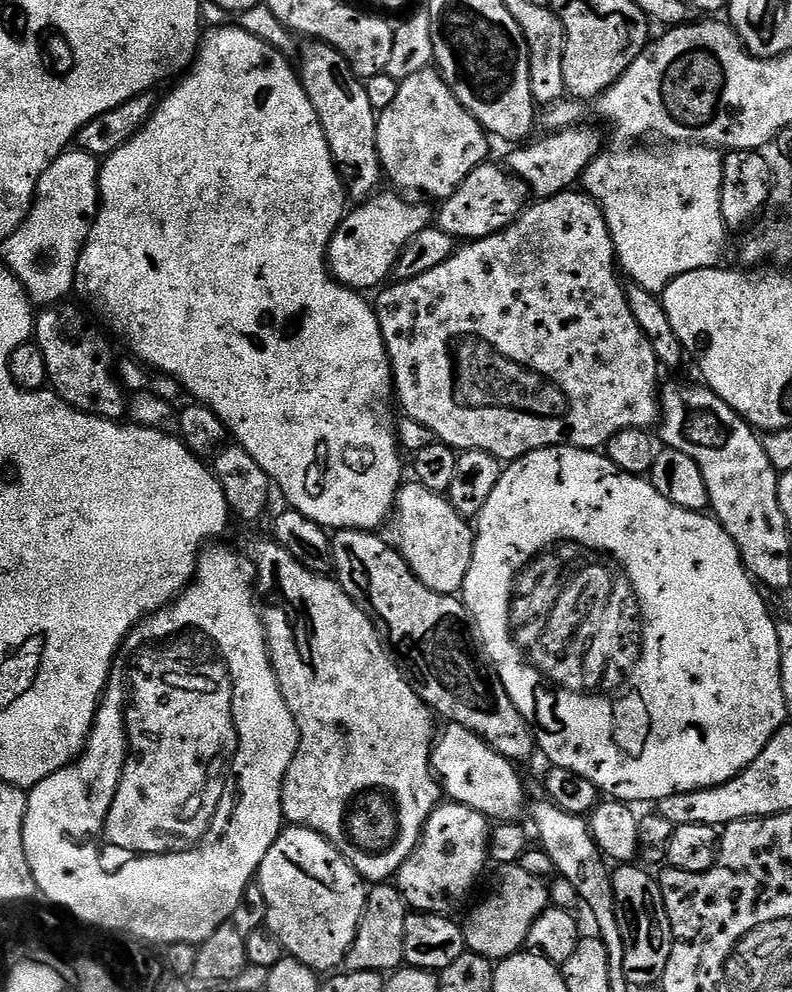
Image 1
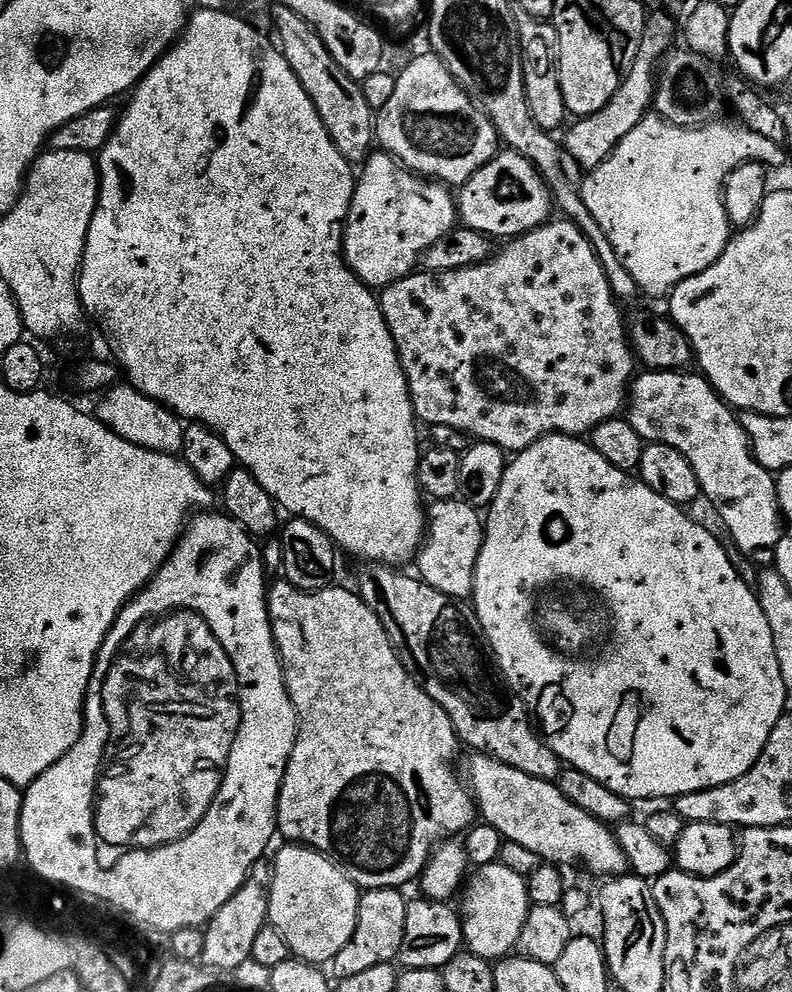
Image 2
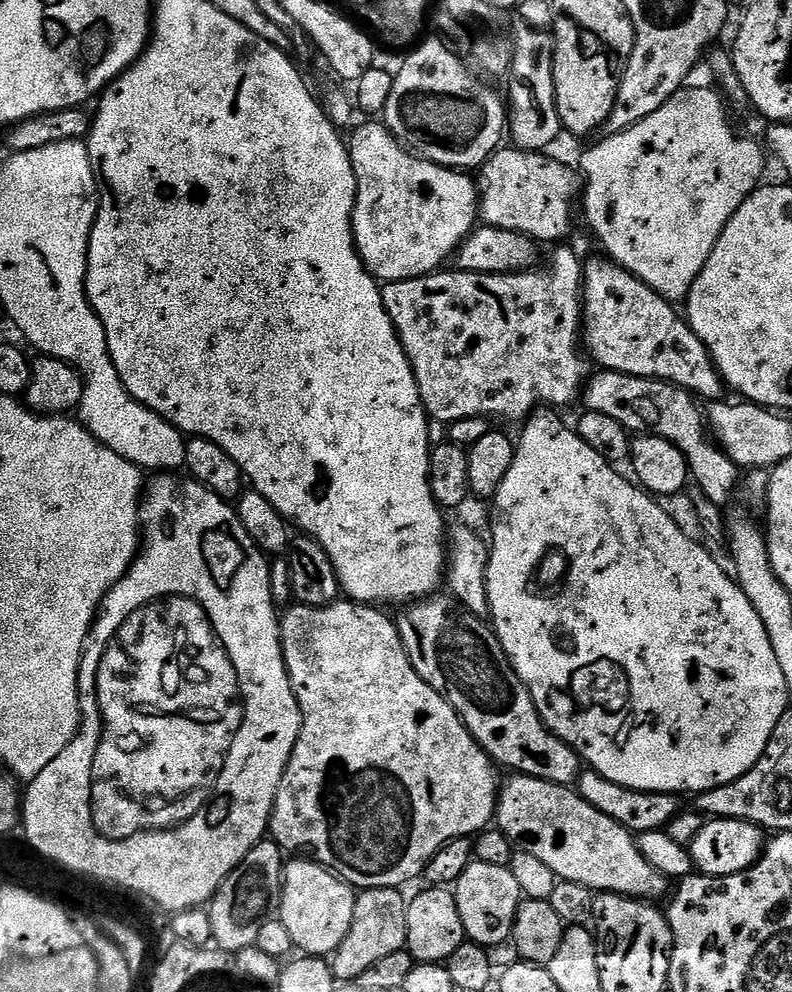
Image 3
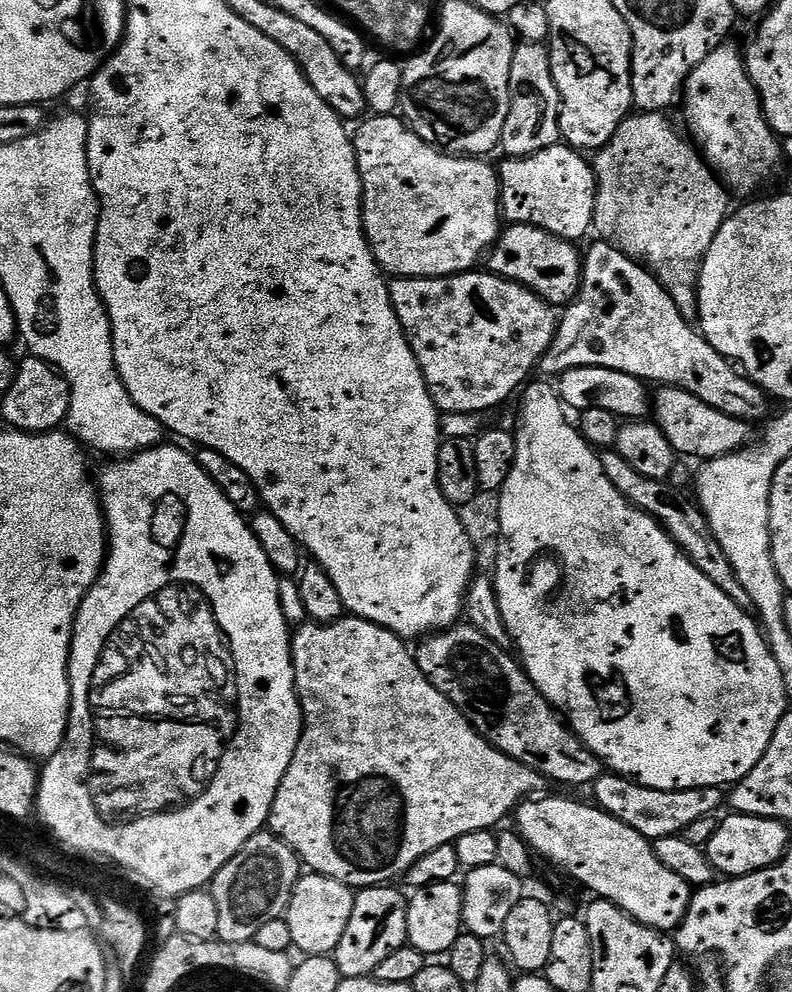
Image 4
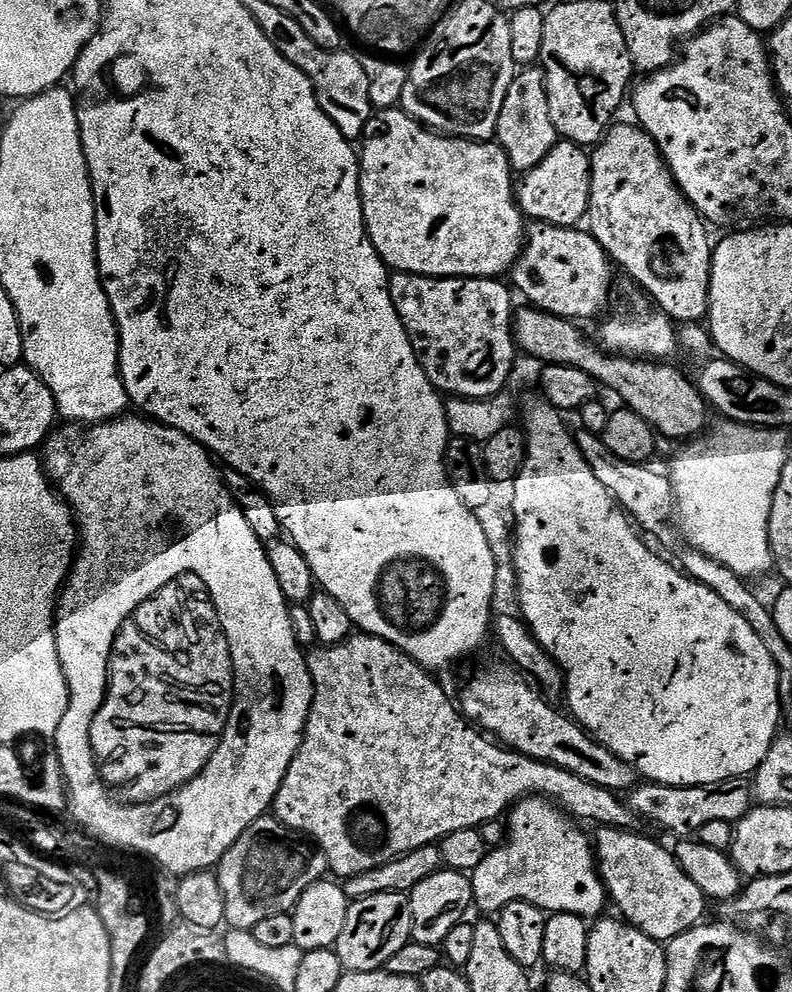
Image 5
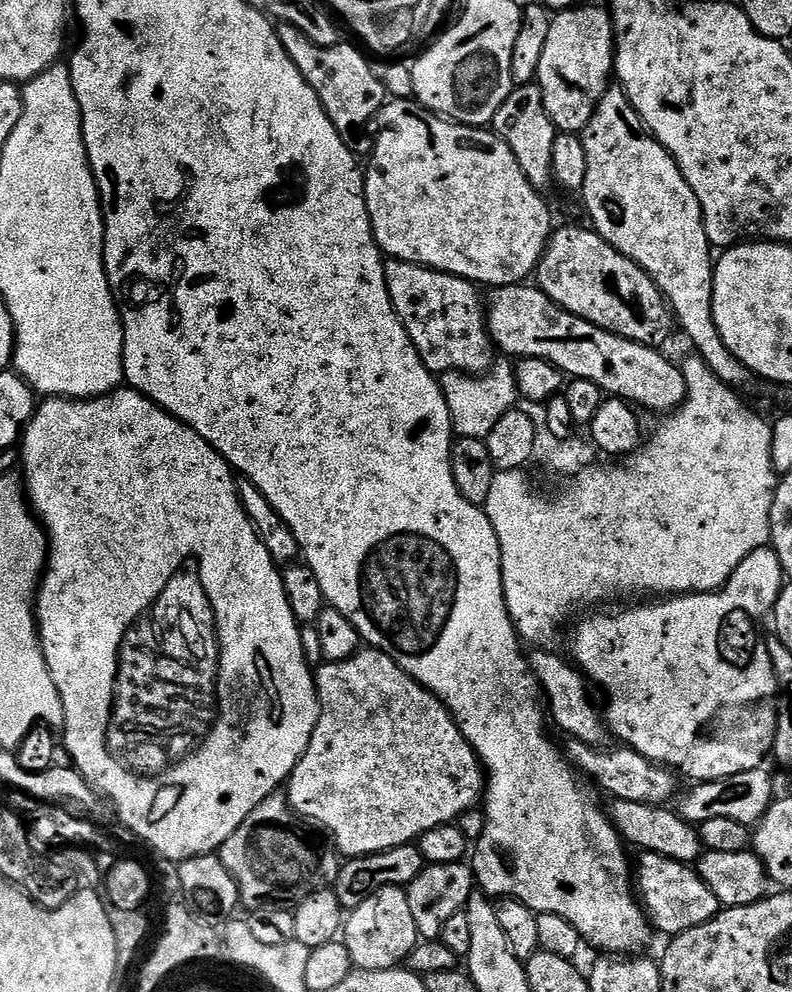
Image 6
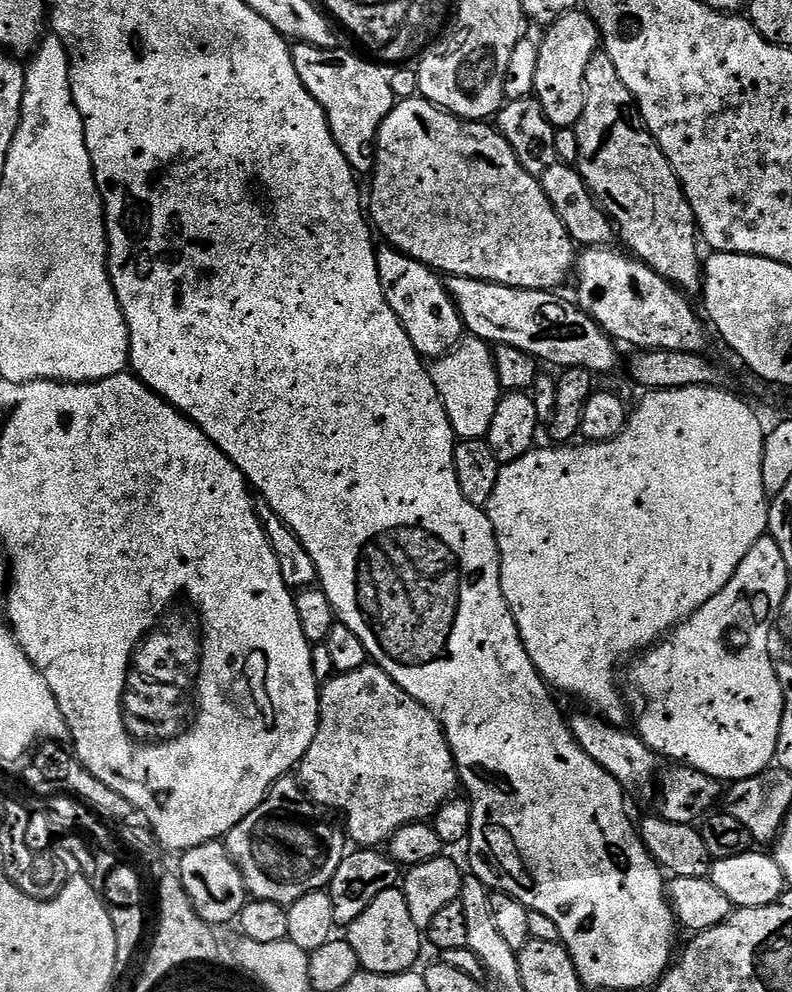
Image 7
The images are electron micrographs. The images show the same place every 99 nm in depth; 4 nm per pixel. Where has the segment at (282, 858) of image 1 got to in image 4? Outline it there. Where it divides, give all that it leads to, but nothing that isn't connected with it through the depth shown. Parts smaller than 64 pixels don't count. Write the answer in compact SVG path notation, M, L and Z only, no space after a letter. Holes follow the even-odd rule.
M315 874L301 875L286 913L292 948L304 956L326 956L335 953L338 942L342 942L346 922L350 922L350 910L354 910L355 901L353 889L334 878Z

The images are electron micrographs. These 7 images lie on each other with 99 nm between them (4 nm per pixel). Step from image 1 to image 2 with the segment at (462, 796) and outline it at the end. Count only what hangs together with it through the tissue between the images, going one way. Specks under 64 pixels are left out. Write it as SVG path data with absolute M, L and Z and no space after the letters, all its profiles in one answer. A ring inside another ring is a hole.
M483 754L469 755L468 765L462 768L462 776L466 787L476 801L479 815L483 823L494 826L498 834L510 842L518 842L518 846L526 846L526 850L534 850L541 861L549 865L563 866L562 864L585 864L596 876L615 878L625 875L629 871L629 863L622 846L616 840L616 833L609 825L603 824L598 818L586 814L551 780L539 780L530 774L522 774L522 770L514 770L514 766L506 766L502 762Z

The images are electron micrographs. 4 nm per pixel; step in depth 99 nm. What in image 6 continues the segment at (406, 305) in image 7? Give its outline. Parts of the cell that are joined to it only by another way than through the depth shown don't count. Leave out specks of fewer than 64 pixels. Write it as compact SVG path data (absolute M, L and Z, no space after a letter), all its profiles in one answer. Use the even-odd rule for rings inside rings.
M394 259L385 263L384 277L390 302L410 342L433 374L484 374L493 367L494 345L492 337L488 335L486 304L482 296L480 300L481 289L471 280Z

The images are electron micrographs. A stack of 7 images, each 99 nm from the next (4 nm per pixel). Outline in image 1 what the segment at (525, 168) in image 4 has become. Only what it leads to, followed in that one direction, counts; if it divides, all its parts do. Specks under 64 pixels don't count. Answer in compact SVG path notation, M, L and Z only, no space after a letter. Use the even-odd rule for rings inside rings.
M493 162L479 164L465 180L460 183L458 190L439 205L440 220L438 227L446 234L455 236L457 241L471 242L493 236L508 228L516 217L524 211L530 193L522 183L517 180L507 167L500 168Z

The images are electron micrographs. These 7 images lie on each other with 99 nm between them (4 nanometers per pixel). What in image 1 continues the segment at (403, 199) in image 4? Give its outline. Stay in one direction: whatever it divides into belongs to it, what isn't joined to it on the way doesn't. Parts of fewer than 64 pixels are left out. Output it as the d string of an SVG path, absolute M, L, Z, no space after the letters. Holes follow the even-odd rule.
M395 191L383 192L357 203L356 209L353 212L351 209L343 222L336 227L336 232L328 243L328 271L336 277L339 284L345 284L348 288L379 289L393 275L396 259L406 242L410 242L414 234L429 227L430 220L426 209L419 208L416 204L407 204L403 200L405 197Z

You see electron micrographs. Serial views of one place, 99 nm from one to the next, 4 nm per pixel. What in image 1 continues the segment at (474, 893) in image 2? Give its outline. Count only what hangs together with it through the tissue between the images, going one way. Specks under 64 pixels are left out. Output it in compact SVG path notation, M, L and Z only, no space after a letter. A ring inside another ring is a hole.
M519 864L503 865L499 872L496 889L469 914L468 921L463 921L462 924L465 949L493 962L505 960L507 956L513 956L521 951L527 945L530 926L534 926L538 914L542 914L550 906L549 885L541 877L526 874L526 870L522 870Z

